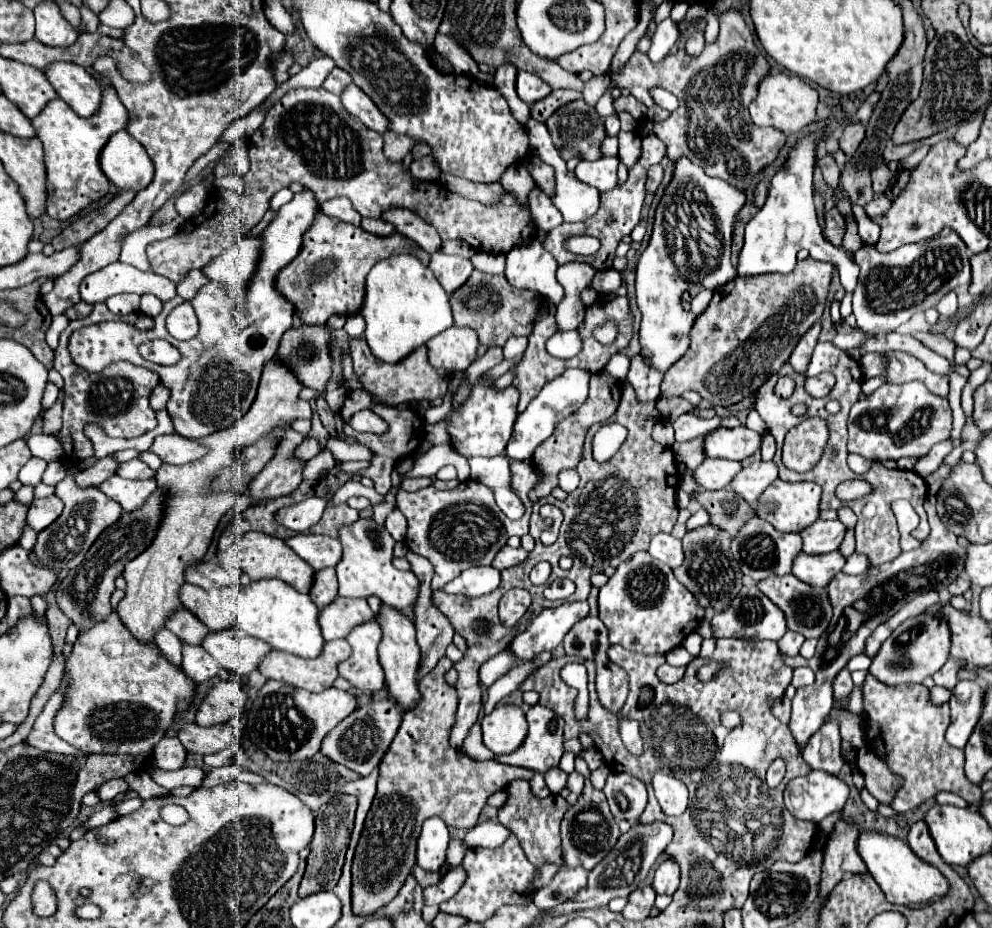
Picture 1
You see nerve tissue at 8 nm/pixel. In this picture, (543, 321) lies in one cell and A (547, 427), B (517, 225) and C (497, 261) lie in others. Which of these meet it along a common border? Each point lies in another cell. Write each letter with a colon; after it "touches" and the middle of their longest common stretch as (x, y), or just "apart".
A: touches (551, 380)
B: apart
C: apart

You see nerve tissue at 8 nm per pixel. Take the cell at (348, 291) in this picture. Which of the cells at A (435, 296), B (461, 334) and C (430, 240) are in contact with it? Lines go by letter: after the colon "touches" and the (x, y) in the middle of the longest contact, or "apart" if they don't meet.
A: touches (382, 260)
B: apart
C: touches (414, 241)

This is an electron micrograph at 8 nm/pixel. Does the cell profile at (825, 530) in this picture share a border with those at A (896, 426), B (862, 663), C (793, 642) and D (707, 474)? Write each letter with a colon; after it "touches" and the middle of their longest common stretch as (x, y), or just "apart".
A: apart
B: apart
C: apart
D: apart

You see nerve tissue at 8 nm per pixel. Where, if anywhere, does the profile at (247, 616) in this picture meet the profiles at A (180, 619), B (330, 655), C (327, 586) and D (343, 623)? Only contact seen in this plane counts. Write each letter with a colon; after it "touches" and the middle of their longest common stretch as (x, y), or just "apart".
A: apart
B: touches (300, 656)
C: touches (313, 602)
D: touches (320, 626)

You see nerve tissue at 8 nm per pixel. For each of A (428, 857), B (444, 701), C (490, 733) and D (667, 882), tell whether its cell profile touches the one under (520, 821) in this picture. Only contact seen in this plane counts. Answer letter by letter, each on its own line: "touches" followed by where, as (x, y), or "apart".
A: apart
B: touches (515, 779)
C: apart
D: apart

